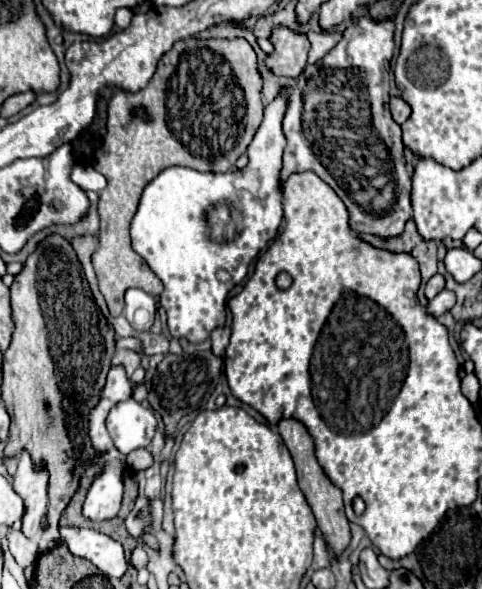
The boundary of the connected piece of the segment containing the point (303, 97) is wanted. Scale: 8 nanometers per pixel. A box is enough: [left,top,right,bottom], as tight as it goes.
[280,16,412,240]

